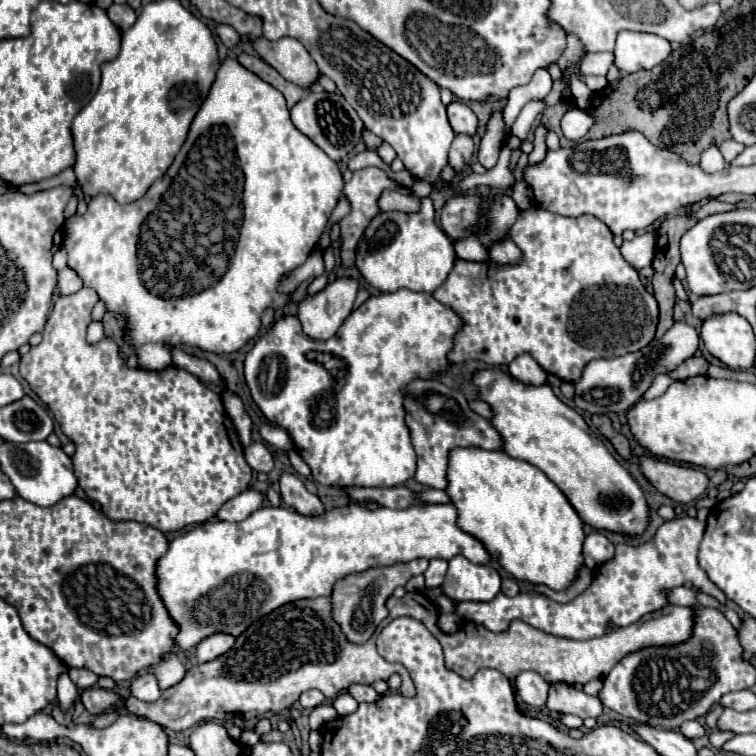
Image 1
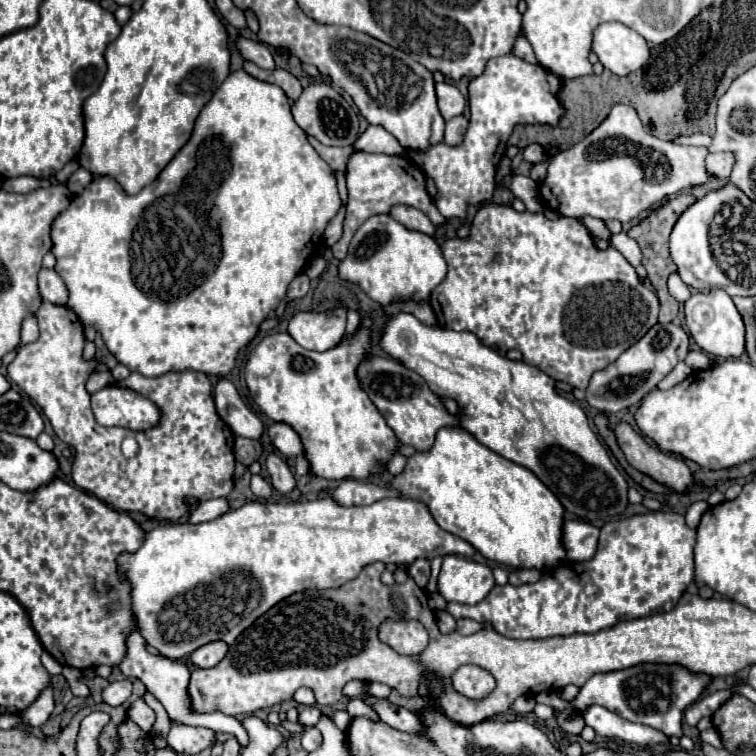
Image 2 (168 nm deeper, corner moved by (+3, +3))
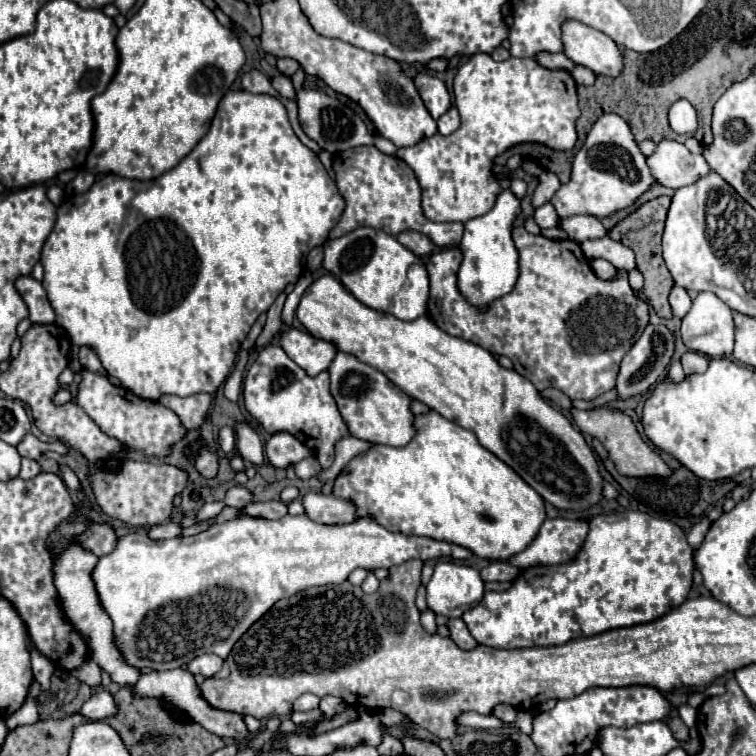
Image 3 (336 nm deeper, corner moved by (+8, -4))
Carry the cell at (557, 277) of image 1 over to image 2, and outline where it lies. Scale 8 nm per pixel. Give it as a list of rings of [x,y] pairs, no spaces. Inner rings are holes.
[[[482,203],[472,221],[470,237],[446,239],[440,247],[448,263],[448,275],[430,297],[438,325],[450,331],[470,331],[482,345],[498,353],[518,347],[524,363],[572,387],[586,389],[594,371],[618,359],[626,347],[632,347],[658,323],[656,293],[642,285],[620,251],[614,247],[598,249],[590,231],[576,217],[548,219],[544,213],[518,213],[510,205]]]

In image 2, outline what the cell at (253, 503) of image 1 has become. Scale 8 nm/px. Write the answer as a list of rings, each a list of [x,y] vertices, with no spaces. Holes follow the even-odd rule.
[[[224,497],[218,499],[210,499],[210,501],[202,501],[198,503],[198,507],[194,507],[190,511],[190,523],[202,523],[202,521],[212,521],[220,515],[228,513],[228,501]]]

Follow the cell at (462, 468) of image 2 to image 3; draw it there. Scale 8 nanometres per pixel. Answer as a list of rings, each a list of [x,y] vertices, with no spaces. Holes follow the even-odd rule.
[[[429,410],[427,414],[415,416],[413,428],[417,432],[407,446],[391,448],[373,444],[365,454],[347,462],[335,478],[331,494],[351,502],[355,506],[355,518],[371,516],[389,532],[453,542],[485,560],[507,560],[511,554],[525,550],[547,518],[543,498],[503,460],[483,448],[471,430],[449,422],[439,412]]]

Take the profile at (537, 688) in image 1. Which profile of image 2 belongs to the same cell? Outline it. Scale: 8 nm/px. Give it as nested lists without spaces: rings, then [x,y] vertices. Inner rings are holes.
[[[640,663],[628,669],[610,671],[610,673],[598,673],[586,681],[584,687],[580,687],[578,697],[568,703],[560,699],[556,693],[538,693],[536,703],[550,705],[554,709],[572,707],[578,713],[582,713],[588,705],[596,703],[602,707],[612,707],[614,713],[620,717],[648,725],[656,731],[662,731],[666,737],[682,737],[682,719],[688,705],[696,703],[702,695],[702,691],[712,683],[712,677],[706,673],[694,673],[682,665],[664,665],[664,663]]]

